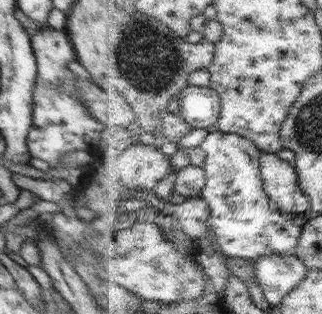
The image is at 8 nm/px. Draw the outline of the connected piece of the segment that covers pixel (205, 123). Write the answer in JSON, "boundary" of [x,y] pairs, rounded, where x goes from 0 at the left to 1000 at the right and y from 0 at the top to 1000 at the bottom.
{"boundary":[[[587,271],[559,296],[559,360],[606,408],[646,411],[680,392],[693,354],[693,315],[655,274]]]}

